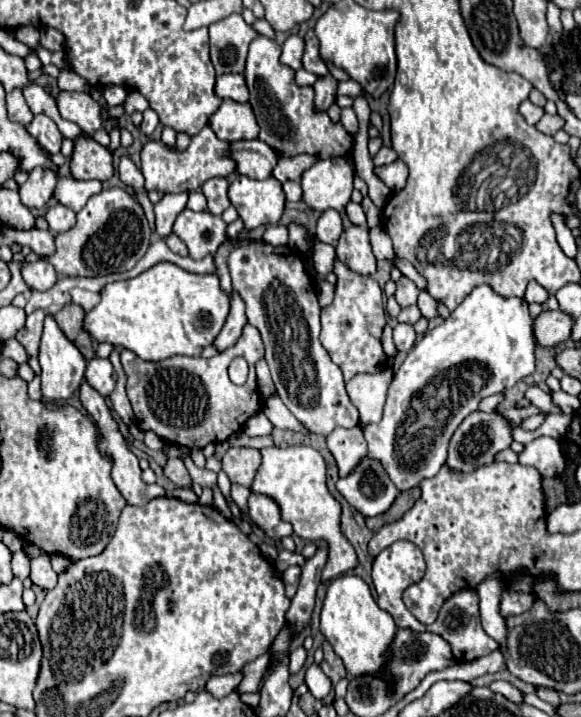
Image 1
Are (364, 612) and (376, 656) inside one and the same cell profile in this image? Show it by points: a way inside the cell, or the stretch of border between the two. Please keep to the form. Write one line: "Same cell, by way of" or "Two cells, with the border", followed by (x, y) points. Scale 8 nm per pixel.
Same cell, by way of (370, 634)

